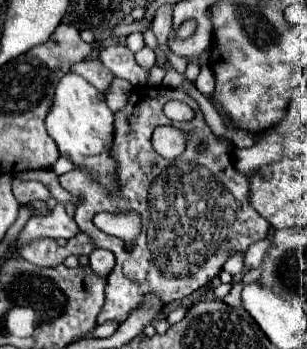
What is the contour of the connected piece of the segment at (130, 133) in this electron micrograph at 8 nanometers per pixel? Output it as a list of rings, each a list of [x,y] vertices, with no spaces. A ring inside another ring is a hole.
[[[151,85],[131,89],[127,105],[115,113],[113,159],[119,165],[119,197],[115,199],[105,187],[79,169],[59,177],[63,189],[83,199],[75,217],[79,229],[97,249],[109,249],[117,259],[117,265],[107,279],[105,307],[101,309],[97,323],[123,323],[131,311],[145,303],[145,295],[157,295],[163,305],[189,297],[219,275],[229,255],[247,251],[249,245],[263,239],[271,229],[249,203],[249,177],[235,171],[229,143],[211,133],[197,101],[183,95],[181,89]],[[169,99],[185,101],[195,111],[195,119],[189,123],[171,123],[171,119],[163,115],[163,105]],[[159,125],[177,127],[189,137],[185,151],[177,159],[163,159],[151,147],[153,129]],[[197,141],[205,141],[205,153],[195,151]],[[101,211],[139,213],[141,233],[127,247],[119,237],[107,235],[93,225],[93,217]]]

